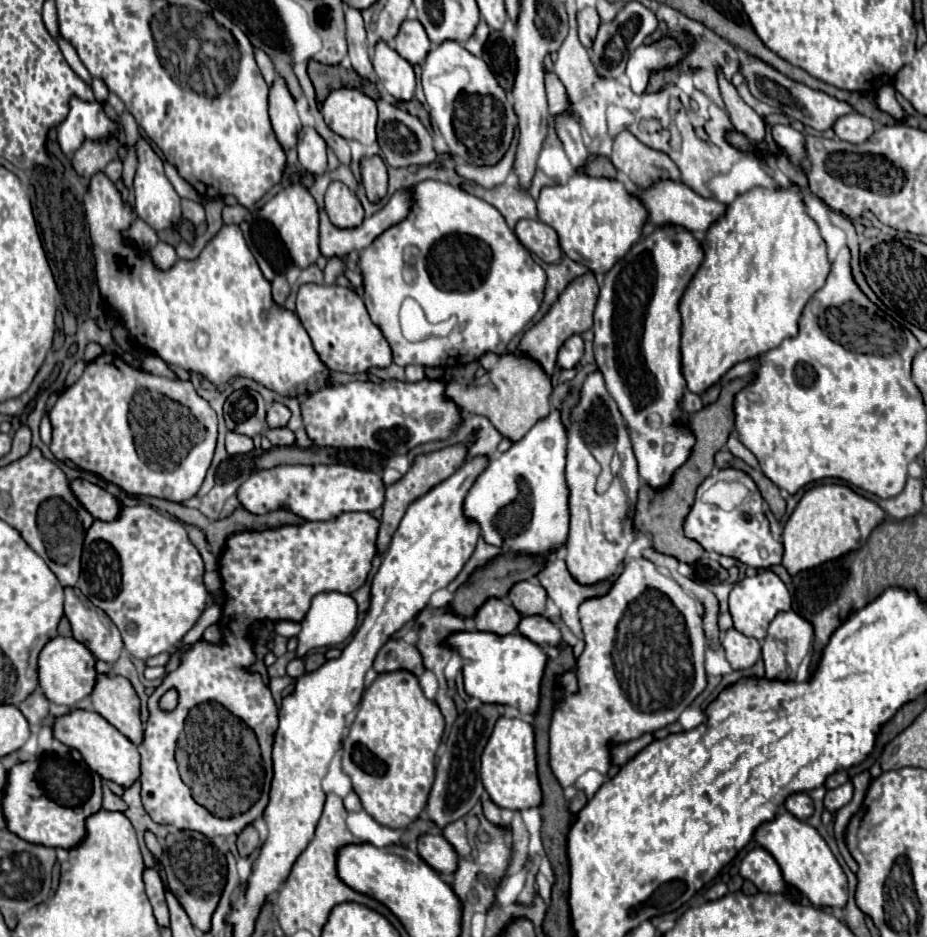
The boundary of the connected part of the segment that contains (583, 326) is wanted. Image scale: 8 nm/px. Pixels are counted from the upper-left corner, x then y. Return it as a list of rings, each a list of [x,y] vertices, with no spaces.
[[[591,272],[575,278],[563,290],[563,294],[559,296],[559,300],[551,306],[551,310],[543,316],[543,320],[537,322],[533,328],[529,328],[521,336],[517,352],[523,354],[523,356],[527,356],[527,358],[531,358],[533,362],[537,362],[545,370],[545,374],[551,376],[553,374],[553,364],[557,362],[557,352],[559,352],[561,344],[569,336],[581,334],[581,332],[585,332],[585,330],[589,330],[593,326],[593,310],[595,310],[597,296],[599,296],[599,286],[597,286],[597,280],[595,280],[595,276]]]

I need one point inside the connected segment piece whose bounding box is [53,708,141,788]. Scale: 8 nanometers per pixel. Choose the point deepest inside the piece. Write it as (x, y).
(114, 757)

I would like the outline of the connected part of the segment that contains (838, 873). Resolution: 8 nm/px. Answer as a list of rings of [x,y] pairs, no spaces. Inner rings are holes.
[[[781,812],[773,818],[773,822],[761,824],[755,832],[755,838],[767,852],[773,852],[773,858],[777,860],[777,864],[781,864],[785,882],[801,890],[813,906],[827,906],[839,910],[845,908],[849,898],[847,876],[833,852],[829,850],[827,842],[813,826],[795,818],[789,812]]]

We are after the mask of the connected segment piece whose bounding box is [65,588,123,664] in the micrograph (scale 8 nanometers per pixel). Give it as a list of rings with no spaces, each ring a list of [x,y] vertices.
[[[65,588],[65,616],[71,624],[73,638],[85,644],[97,660],[113,664],[119,658],[123,650],[119,630],[117,636],[113,636],[111,628],[77,588]]]

